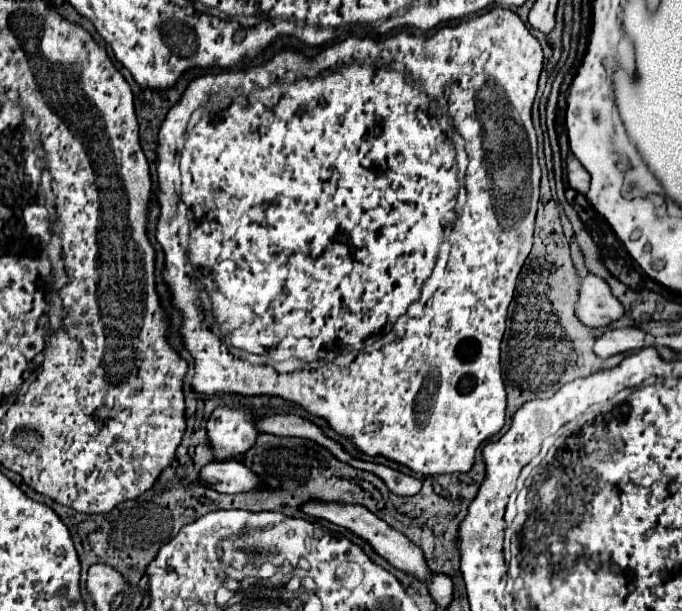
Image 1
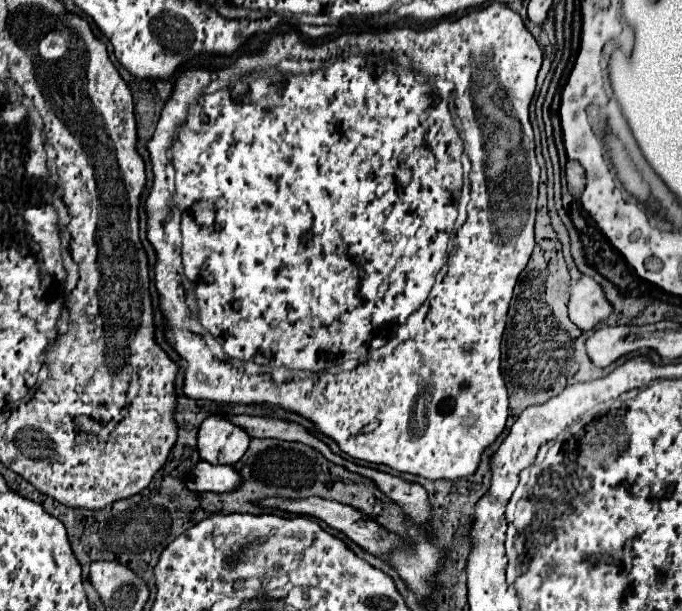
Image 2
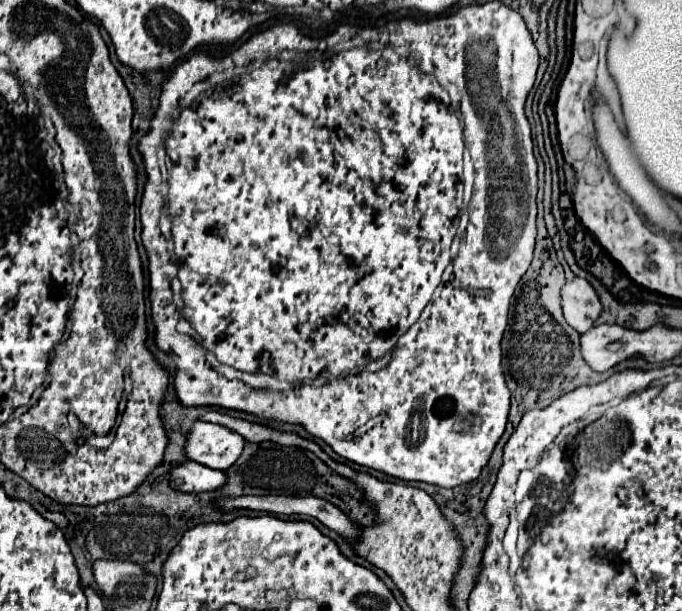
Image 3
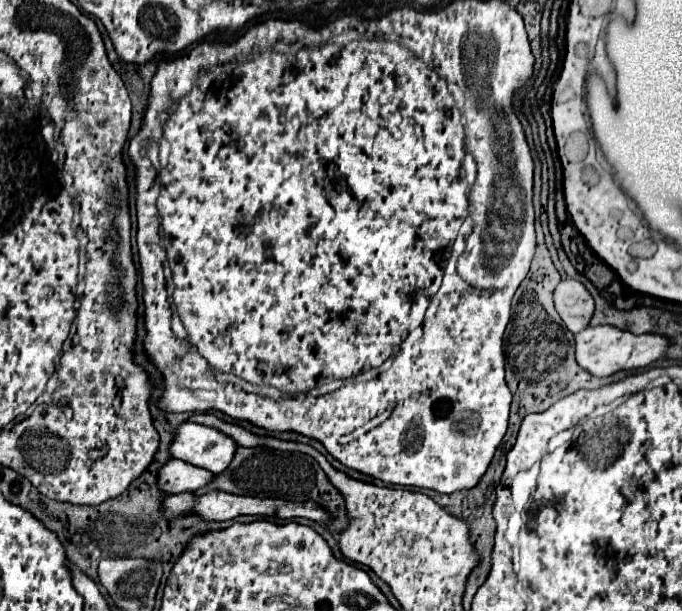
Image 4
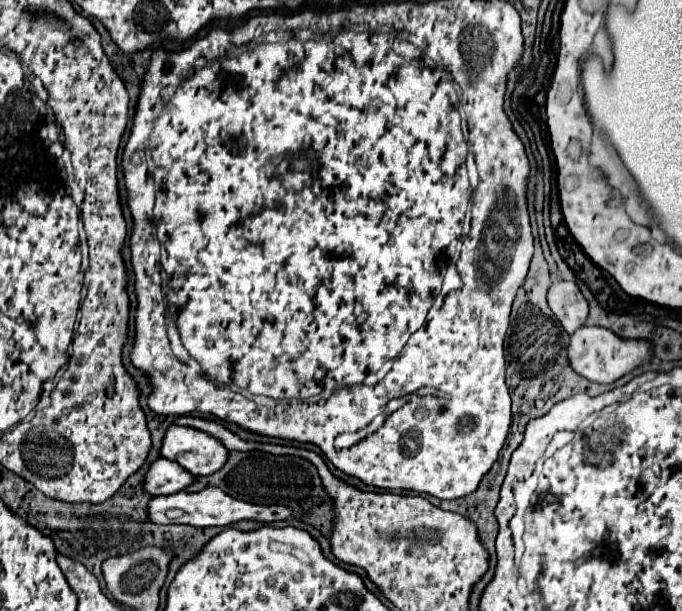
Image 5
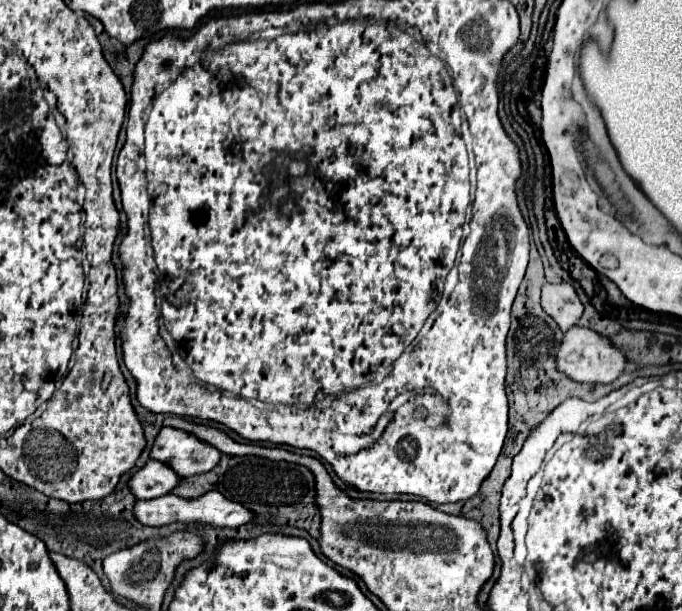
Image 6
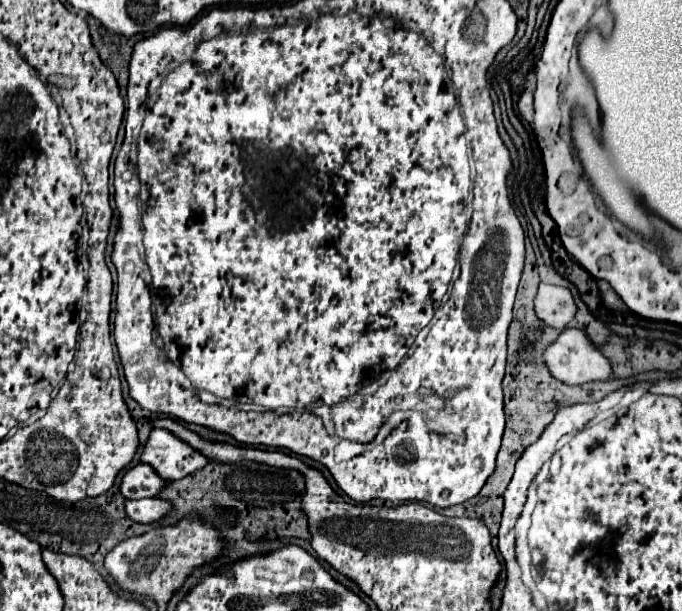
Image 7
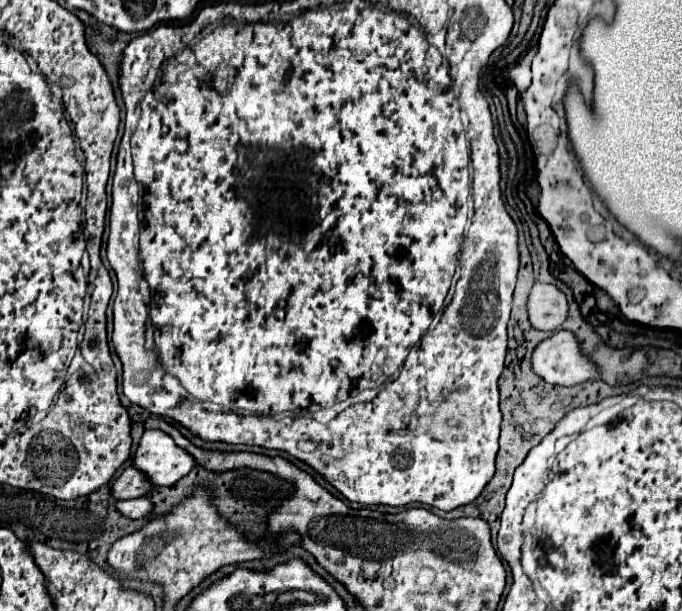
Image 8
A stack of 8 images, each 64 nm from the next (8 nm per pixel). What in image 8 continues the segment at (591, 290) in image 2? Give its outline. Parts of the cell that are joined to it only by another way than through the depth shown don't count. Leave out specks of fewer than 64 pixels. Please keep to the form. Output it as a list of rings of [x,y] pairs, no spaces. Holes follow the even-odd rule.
[[[536,282],[528,296],[530,322],[540,330],[556,330],[568,318],[568,300],[554,284]]]

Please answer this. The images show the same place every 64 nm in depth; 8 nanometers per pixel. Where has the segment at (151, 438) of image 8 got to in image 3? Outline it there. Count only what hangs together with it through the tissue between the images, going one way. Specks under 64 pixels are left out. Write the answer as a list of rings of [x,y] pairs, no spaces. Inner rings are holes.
[[[196,422],[186,440],[186,454],[208,468],[228,470],[240,458],[244,444],[246,440],[226,426]]]

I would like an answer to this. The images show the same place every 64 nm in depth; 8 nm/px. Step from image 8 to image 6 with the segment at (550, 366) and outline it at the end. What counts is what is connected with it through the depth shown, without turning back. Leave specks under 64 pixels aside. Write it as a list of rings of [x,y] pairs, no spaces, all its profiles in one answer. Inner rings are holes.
[[[576,326],[576,328],[570,328],[568,334],[564,336],[564,342],[556,352],[556,362],[558,362],[558,370],[566,372],[576,382],[612,384],[624,372],[628,358],[624,354],[624,350],[614,346],[608,336],[592,332],[590,328]]]

